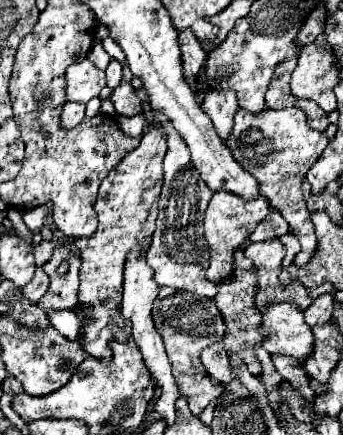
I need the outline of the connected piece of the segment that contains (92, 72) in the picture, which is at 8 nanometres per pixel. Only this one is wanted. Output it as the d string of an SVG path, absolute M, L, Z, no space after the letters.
M83 58L81 62L75 62L75 64L71 64L71 66L67 68L65 80L67 80L67 100L69 100L69 102L87 104L91 98L97 98L99 92L103 90L103 86L105 86L105 72L99 70L91 60Z

